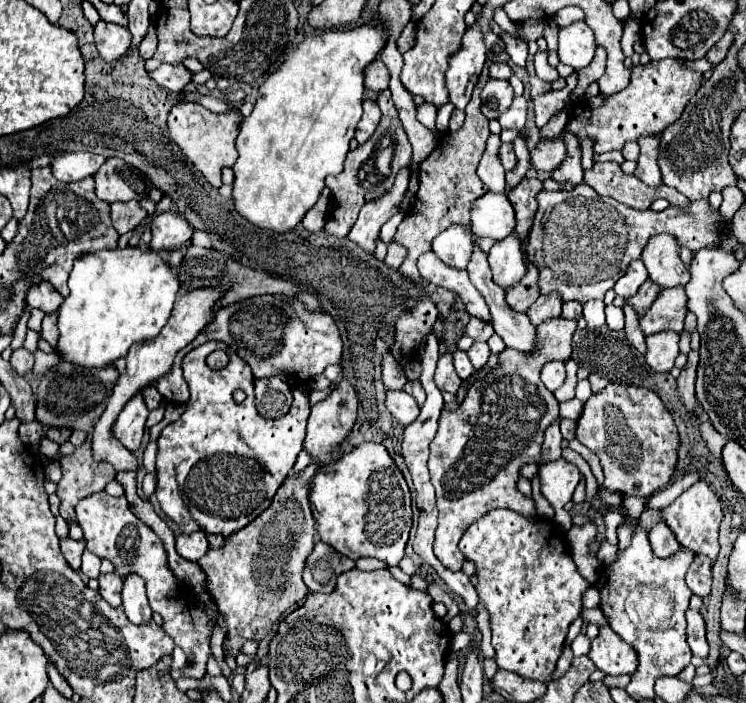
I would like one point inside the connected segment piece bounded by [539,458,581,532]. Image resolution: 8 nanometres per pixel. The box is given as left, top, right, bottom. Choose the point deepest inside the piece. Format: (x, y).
(558, 479)

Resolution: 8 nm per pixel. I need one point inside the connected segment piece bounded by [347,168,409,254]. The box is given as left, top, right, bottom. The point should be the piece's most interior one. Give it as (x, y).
(373, 215)

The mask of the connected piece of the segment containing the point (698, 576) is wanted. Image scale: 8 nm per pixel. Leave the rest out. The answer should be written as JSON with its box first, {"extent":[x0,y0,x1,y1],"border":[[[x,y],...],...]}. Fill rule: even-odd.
{"extent":[687,554,713,596],"border":[[[699,554],[695,556],[693,564],[689,566],[689,572],[687,572],[687,586],[691,588],[693,594],[697,596],[707,596],[711,592],[711,576],[713,576],[713,564],[707,556]]]}

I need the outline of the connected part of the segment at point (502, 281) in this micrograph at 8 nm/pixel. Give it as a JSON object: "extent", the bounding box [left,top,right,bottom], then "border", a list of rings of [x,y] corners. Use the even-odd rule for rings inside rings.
{"extent":[489,234,527,290],"border":[[[515,234],[499,240],[489,250],[489,264],[493,270],[493,282],[503,290],[519,284],[519,278],[527,274],[527,264],[523,258],[523,250],[519,238]]]}

